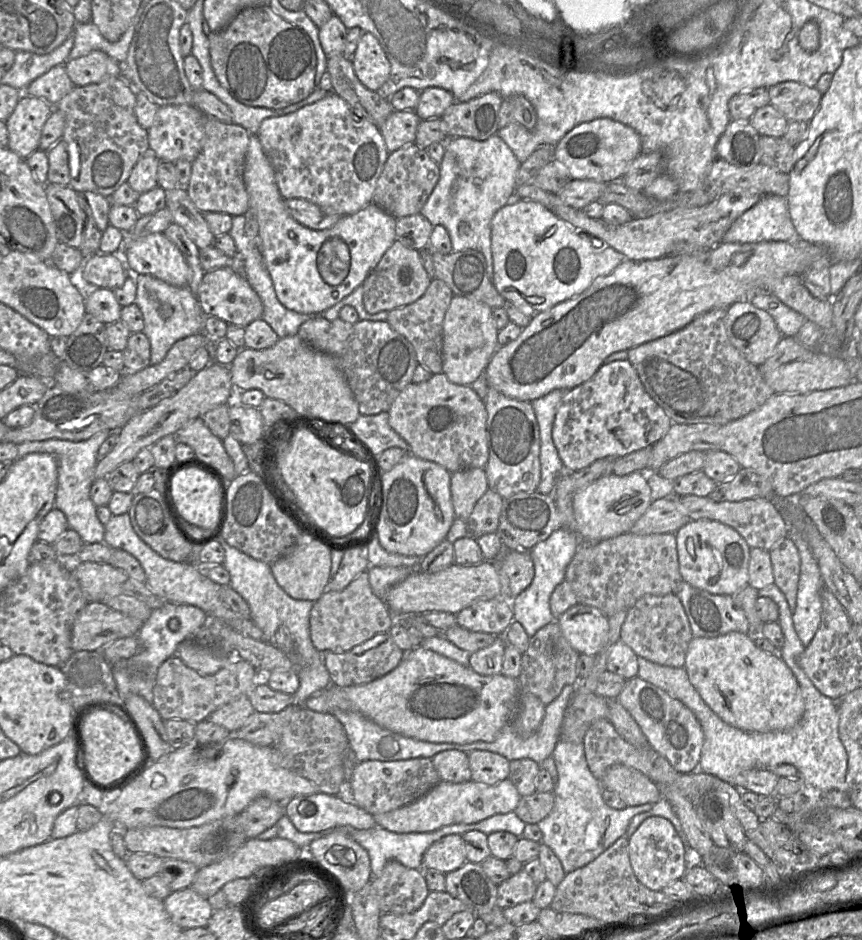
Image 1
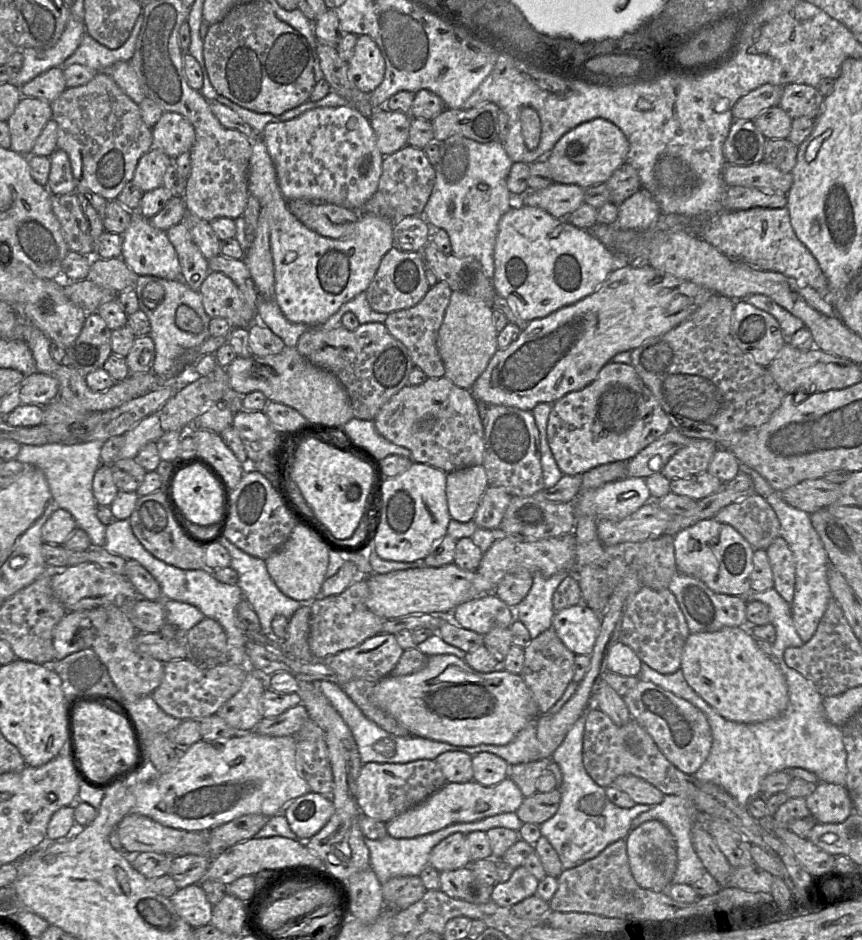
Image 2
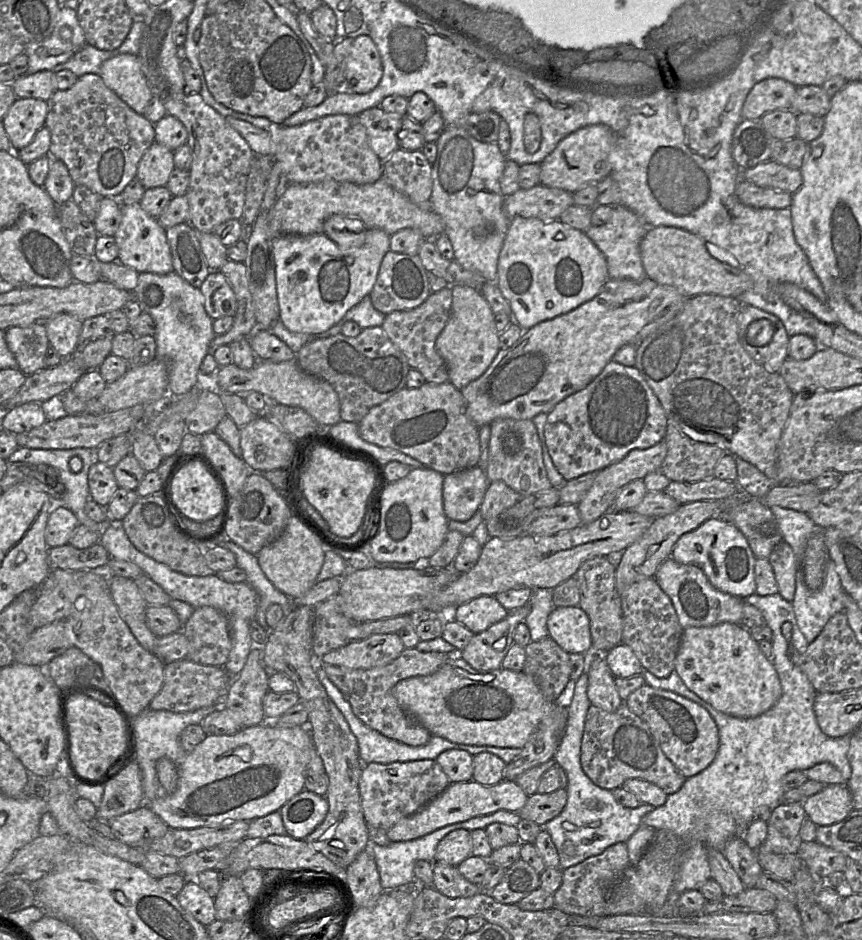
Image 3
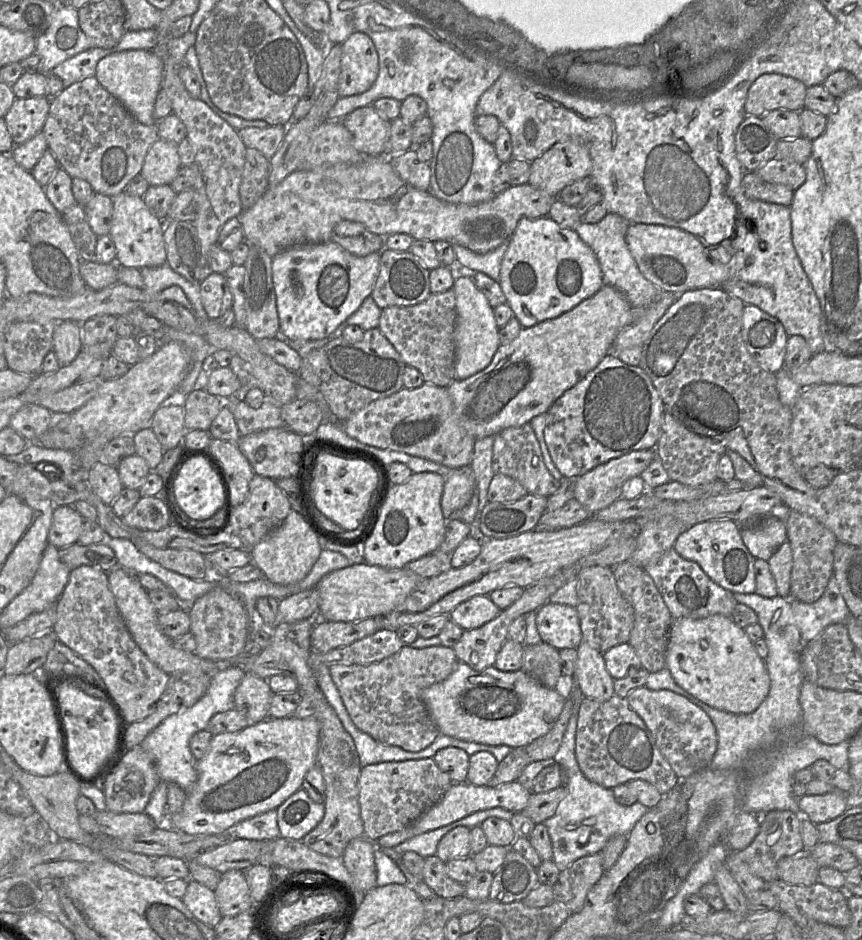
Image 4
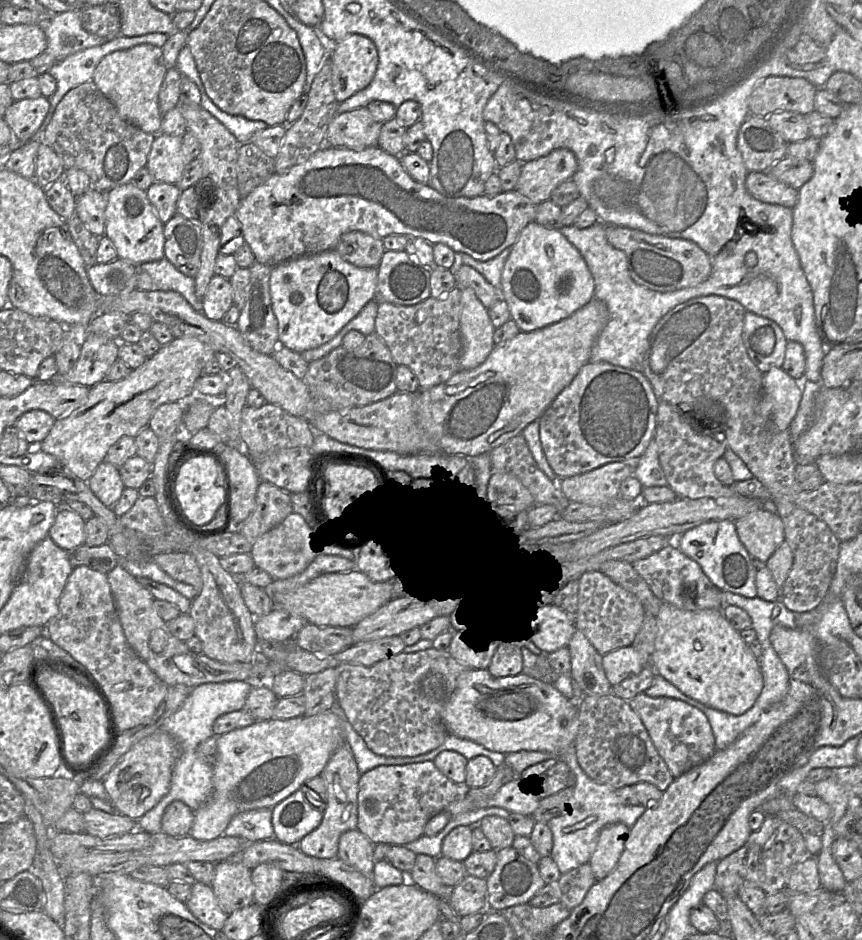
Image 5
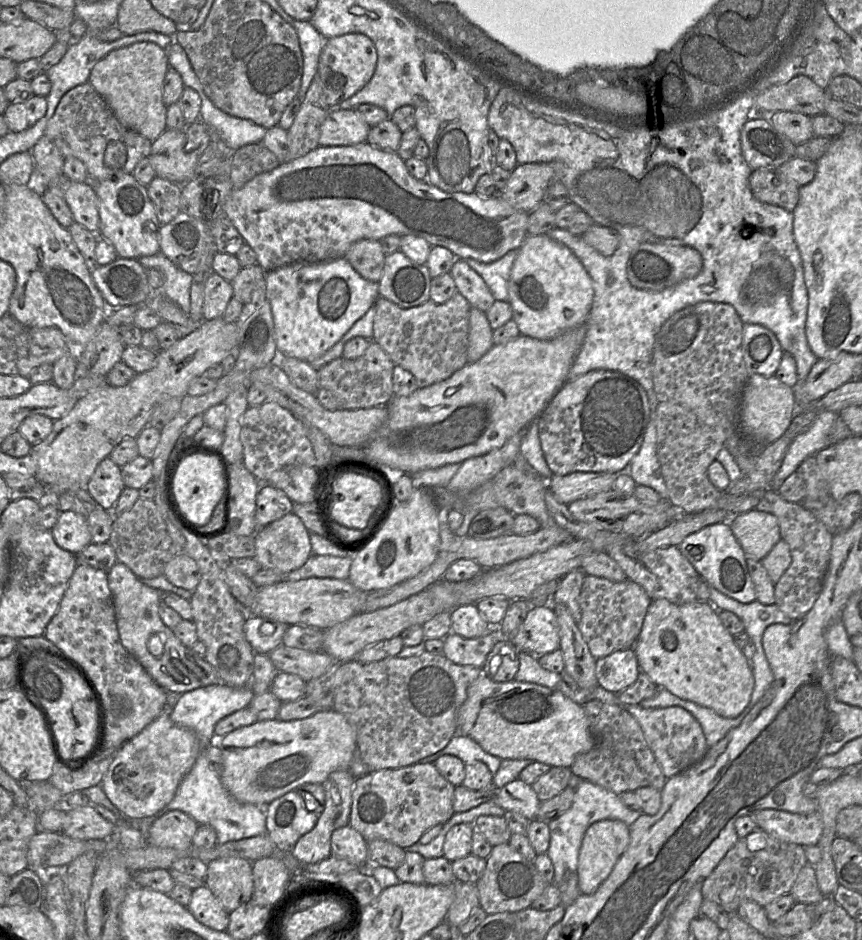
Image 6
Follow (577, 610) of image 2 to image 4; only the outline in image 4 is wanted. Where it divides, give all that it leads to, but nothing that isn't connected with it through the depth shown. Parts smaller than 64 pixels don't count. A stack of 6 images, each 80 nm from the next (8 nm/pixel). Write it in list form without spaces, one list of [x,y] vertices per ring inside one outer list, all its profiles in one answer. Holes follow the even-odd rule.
[[[546,602],[537,610],[536,625],[542,641],[558,650],[577,649],[584,640],[576,607]]]

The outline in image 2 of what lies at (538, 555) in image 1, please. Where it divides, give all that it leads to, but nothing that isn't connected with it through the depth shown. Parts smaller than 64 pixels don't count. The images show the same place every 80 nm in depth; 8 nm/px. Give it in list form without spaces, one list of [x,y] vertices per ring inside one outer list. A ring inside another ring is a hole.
[[[569,571],[559,572],[551,577],[533,574],[533,584],[526,597],[514,608],[515,619],[521,621],[529,631],[531,639],[552,627],[556,613],[553,595]]]

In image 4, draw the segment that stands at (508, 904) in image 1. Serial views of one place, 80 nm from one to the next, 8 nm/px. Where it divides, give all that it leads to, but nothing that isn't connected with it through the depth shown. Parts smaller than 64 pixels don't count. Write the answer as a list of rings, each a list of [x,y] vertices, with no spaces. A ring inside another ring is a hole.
[[[510,849],[494,874],[489,899],[502,904],[522,901],[538,884],[537,869]]]

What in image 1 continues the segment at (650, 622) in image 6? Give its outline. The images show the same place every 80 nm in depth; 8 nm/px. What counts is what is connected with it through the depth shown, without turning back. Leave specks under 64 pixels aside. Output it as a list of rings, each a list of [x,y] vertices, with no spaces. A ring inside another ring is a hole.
[[[752,632],[693,637],[685,655],[684,669],[702,700],[725,723],[738,729],[759,733],[787,730],[794,727],[804,713],[804,700],[792,670],[778,653],[766,653],[757,648]]]

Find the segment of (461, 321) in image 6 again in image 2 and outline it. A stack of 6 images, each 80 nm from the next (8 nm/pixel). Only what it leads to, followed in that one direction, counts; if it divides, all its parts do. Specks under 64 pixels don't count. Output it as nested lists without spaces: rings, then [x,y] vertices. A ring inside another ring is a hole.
[[[438,281],[429,288],[419,303],[411,308],[389,313],[384,322],[388,332],[407,348],[414,366],[420,368],[428,378],[440,378],[445,375],[436,341],[451,293],[452,290],[447,283]]]

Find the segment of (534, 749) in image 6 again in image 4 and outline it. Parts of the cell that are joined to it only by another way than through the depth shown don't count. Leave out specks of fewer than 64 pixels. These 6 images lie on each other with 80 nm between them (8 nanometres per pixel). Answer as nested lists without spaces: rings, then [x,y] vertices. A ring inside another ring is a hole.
[[[464,662],[445,680],[422,692],[439,733],[489,746],[526,747],[546,735],[561,715],[565,699],[523,670],[503,672],[494,666],[476,671]]]

